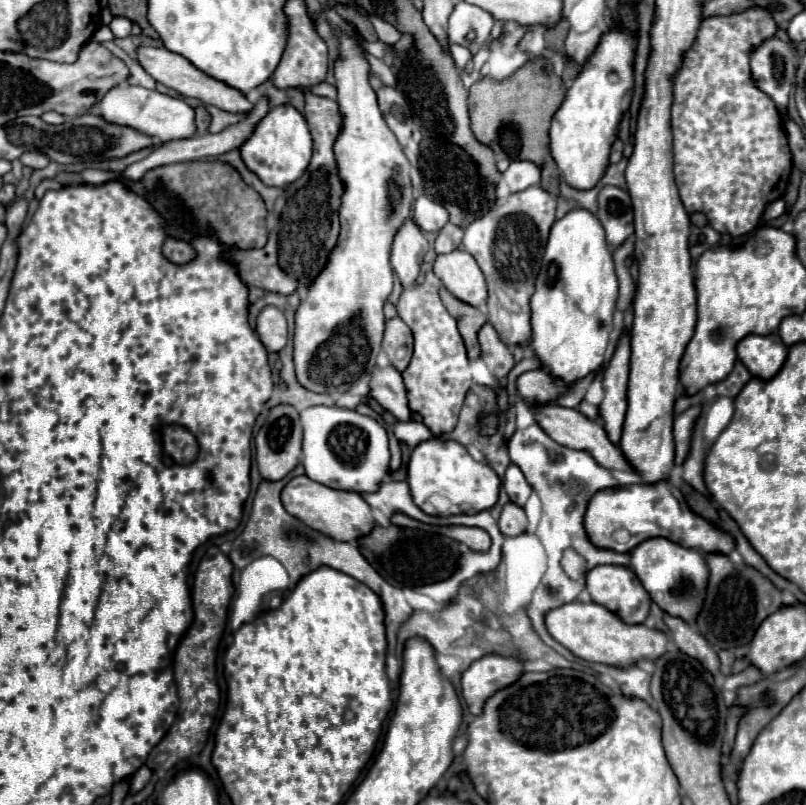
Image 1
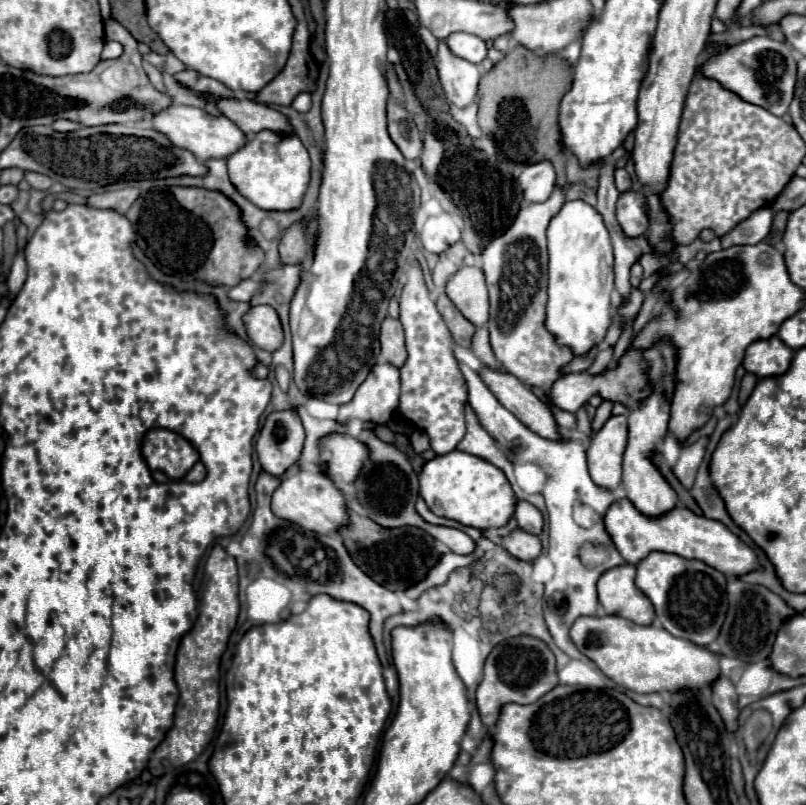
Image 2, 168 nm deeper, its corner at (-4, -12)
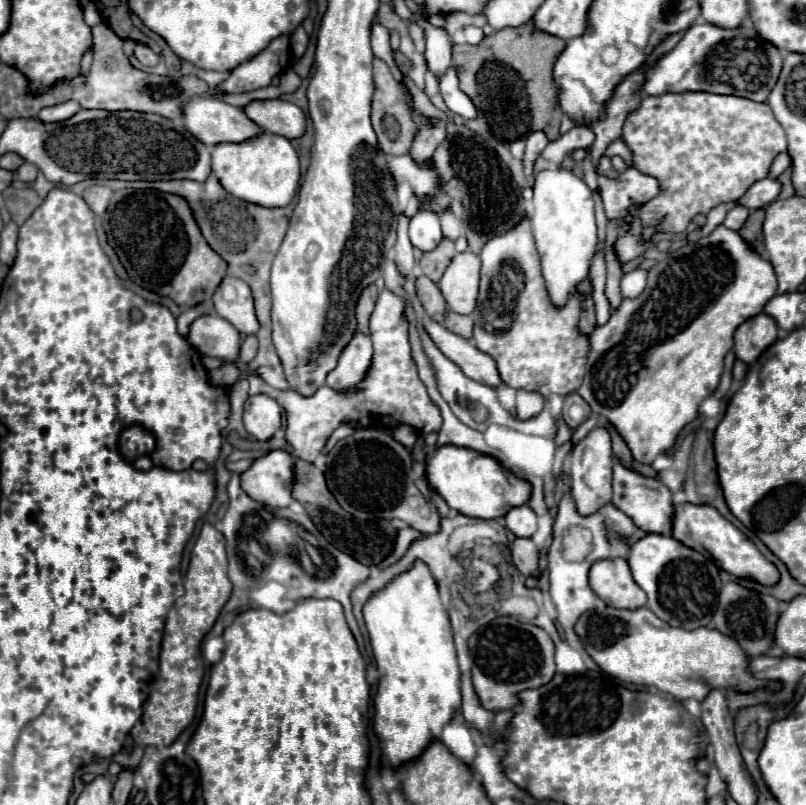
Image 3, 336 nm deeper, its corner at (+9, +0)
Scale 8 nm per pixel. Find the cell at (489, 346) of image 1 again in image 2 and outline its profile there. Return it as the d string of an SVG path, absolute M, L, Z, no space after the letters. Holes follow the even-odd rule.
M480 327L474 337L472 337L472 345L470 349L474 351L474 355L488 367L496 369L496 357L492 353L492 347L490 347L490 341L488 341L488 331L484 327Z

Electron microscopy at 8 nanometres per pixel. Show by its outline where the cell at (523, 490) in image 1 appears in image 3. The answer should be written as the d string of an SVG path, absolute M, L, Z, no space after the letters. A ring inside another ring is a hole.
M523 503L507 511L505 525L513 531L515 537L531 537L537 531L537 515L527 503Z

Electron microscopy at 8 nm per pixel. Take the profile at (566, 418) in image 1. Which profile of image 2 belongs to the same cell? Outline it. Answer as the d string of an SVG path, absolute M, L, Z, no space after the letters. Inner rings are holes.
M482 367L480 377L486 387L494 393L494 397L512 411L526 427L546 439L558 439L558 425L546 407L524 383L520 383L512 373L504 369Z

